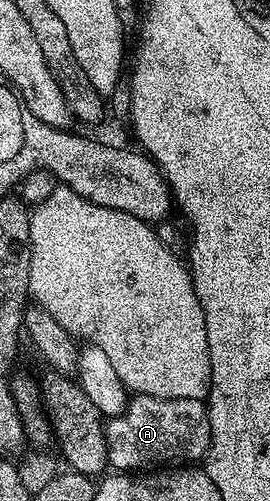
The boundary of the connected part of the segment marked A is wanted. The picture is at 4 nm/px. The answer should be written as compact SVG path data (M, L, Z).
M134 395L128 401L125 412L118 416L108 418L105 426L105 437L107 438L107 446L109 447L109 463L118 473L133 474L138 470L149 470L154 466L161 466L164 460L173 460L169 462L197 462L208 453L209 446L213 442L213 435L211 434L211 426L209 425L209 418L211 412L207 407L205 400L160 400L154 396L138 396Z

